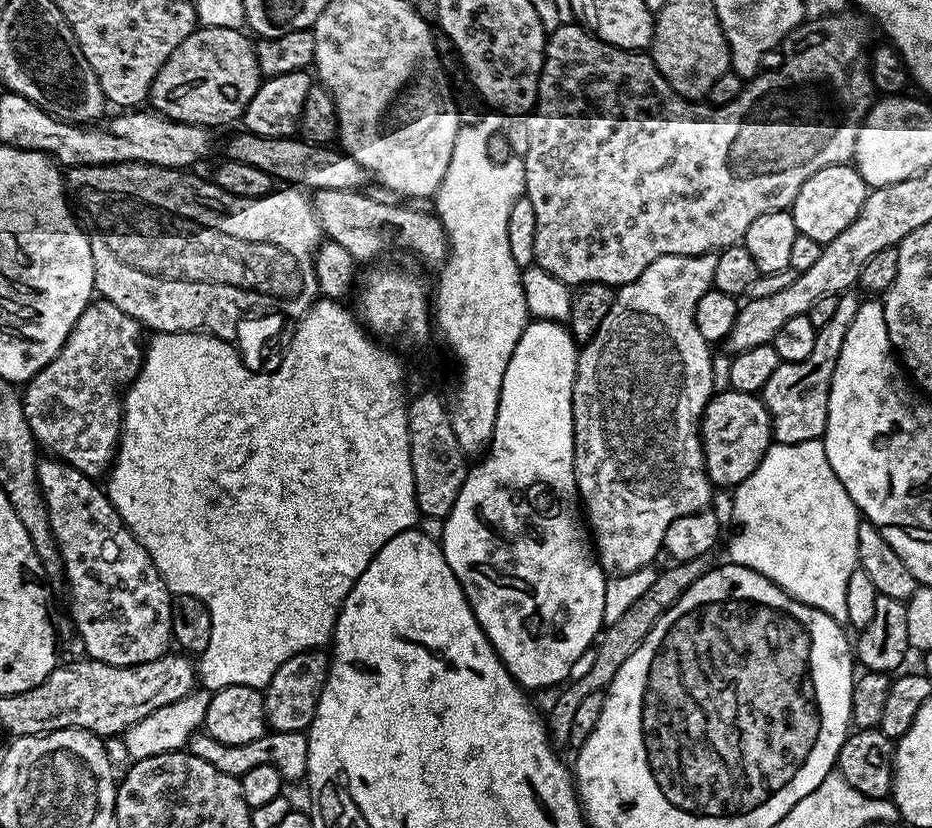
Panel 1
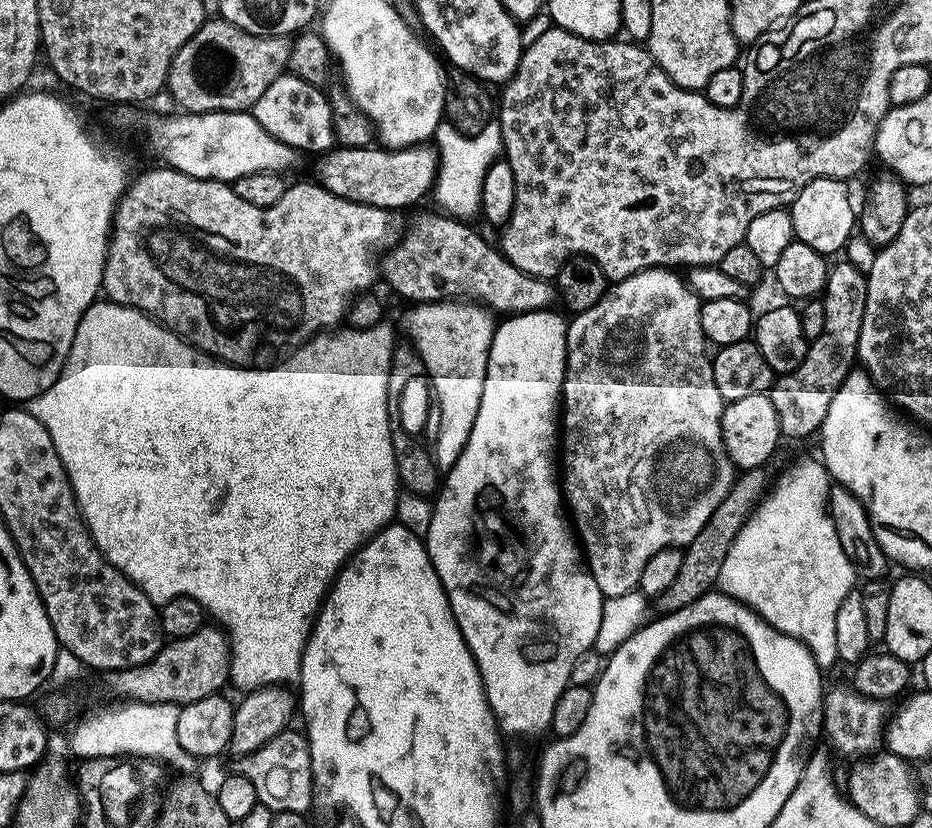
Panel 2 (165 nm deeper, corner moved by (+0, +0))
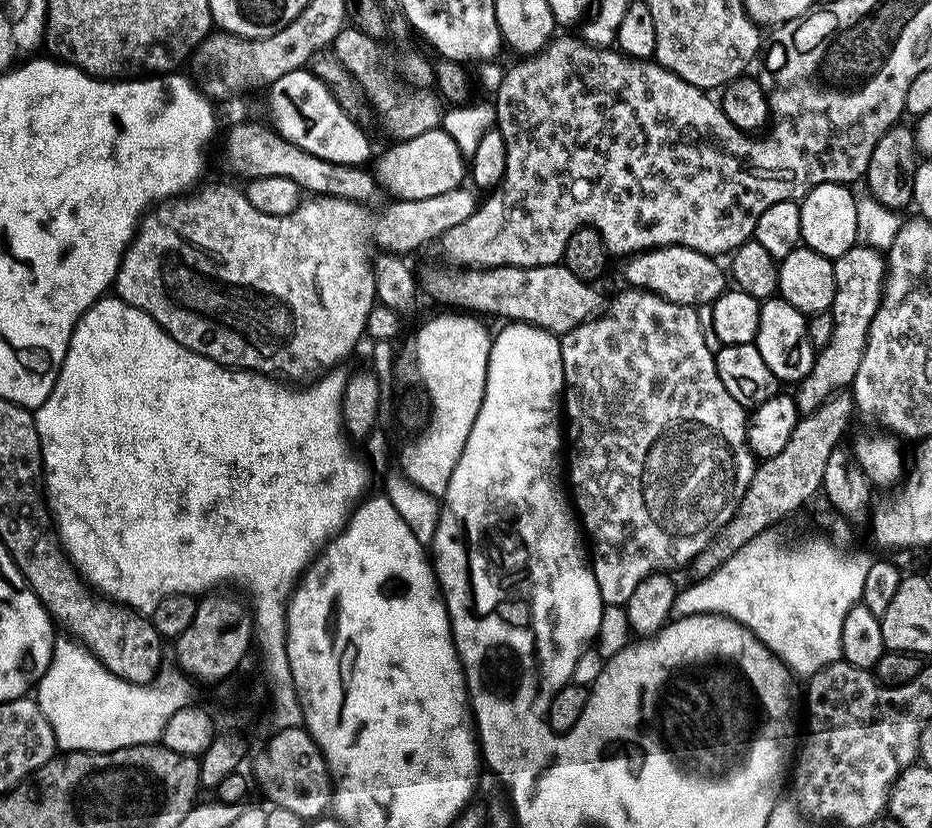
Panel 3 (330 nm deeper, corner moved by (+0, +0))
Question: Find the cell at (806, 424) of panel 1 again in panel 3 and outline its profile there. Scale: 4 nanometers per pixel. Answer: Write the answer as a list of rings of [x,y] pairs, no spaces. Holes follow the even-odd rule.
[[[857,246],[846,254],[835,257],[834,263],[836,293],[830,309],[832,337],[824,348],[815,353],[810,374],[806,374],[806,378],[795,385],[796,408],[802,414],[818,410],[834,391],[851,385],[866,350],[872,319],[880,308],[882,285],[886,279],[886,260],[877,249]]]

